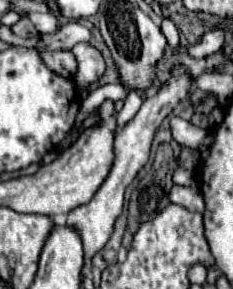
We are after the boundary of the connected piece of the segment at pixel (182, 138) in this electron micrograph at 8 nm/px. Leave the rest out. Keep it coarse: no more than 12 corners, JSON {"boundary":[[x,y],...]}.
{"boundary":[[171,117],[173,139],[197,149],[211,147],[213,131],[203,131],[181,117]]}

